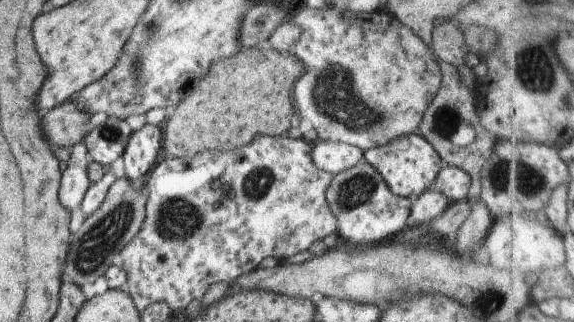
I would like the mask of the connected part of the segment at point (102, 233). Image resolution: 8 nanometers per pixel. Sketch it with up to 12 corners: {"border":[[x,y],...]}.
{"border":[[114,179],[62,273],[98,284],[144,221],[144,185]]}

